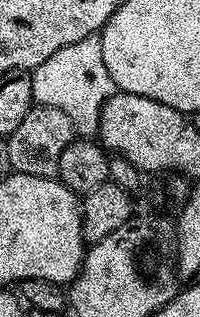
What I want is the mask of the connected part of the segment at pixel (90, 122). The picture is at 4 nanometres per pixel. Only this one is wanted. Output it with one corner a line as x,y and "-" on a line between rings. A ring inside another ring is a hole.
99,37
78,40
78,44
70,44
50,60
38,64
30,74
32,80
32,100
35,105
59,108
66,112
73,131
81,139
92,140
100,133
100,113
106,100
114,93
112,77
106,68
106,60
102,60
102,44

